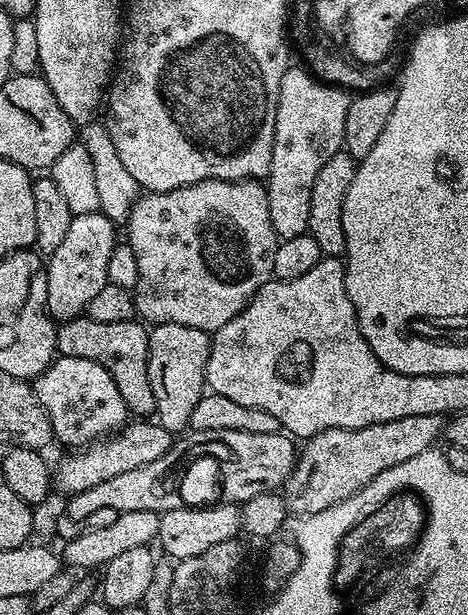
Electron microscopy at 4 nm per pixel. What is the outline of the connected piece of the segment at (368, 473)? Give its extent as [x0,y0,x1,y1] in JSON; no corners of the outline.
[282,414,445,514]

